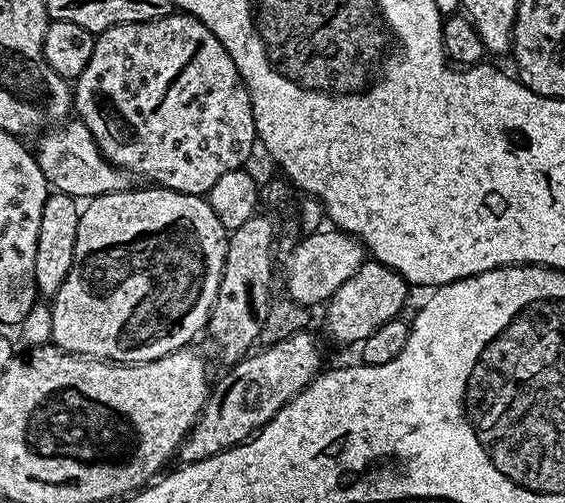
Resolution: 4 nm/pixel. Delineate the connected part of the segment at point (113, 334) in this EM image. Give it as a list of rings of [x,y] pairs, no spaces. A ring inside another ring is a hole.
[[[129,188],[118,194],[104,194],[93,198],[80,210],[77,243],[74,244],[75,262],[65,278],[65,282],[56,291],[50,302],[52,311],[52,342],[67,354],[83,354],[85,358],[102,358],[109,362],[153,362],[175,350],[183,350],[199,330],[208,325],[214,300],[222,280],[222,268],[228,251],[229,231],[214,216],[210,204],[198,194],[183,194],[163,188]]]

